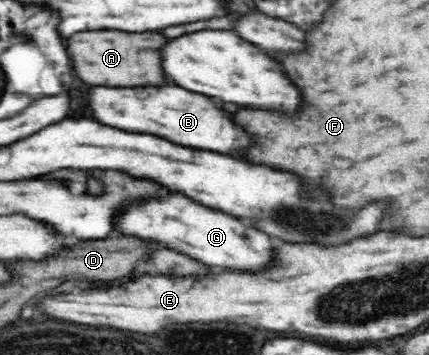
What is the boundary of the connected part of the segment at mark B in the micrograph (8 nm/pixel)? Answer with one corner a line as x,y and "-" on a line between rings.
176,85
164,87
90,87
88,89
88,107
92,109
94,119
110,127
122,127
124,131
144,131
150,135
164,137
172,143
184,147
210,149
218,153
228,153
240,143
248,143
220,107
204,95
184,91

